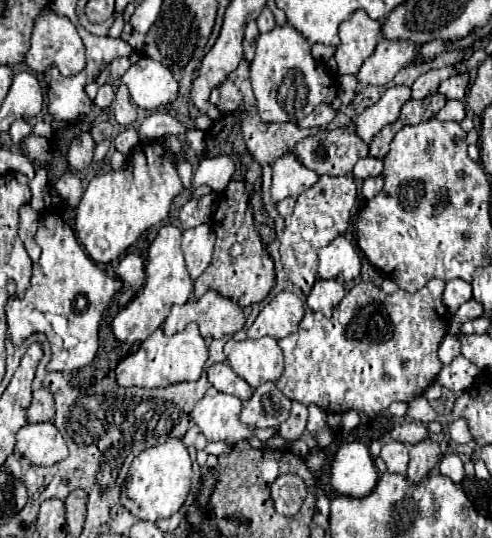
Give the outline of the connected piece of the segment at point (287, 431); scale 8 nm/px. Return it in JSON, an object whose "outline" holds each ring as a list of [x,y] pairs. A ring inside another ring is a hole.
{"outline":[[[293,400],[289,418],[279,426],[279,436],[287,442],[287,448],[305,434],[305,424],[307,424],[307,406]]]}

